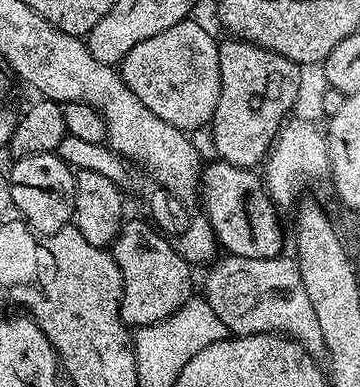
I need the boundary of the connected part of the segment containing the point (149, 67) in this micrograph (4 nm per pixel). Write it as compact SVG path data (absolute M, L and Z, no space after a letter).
M186 19L175 23L175 27L167 27L167 31L159 31L159 35L151 35L151 39L143 39L143 43L135 43L131 51L122 59L119 66L121 78L135 91L139 100L159 119L171 123L171 127L194 131L212 122L215 107L219 103L221 80L219 79L218 38L213 38L199 22Z

